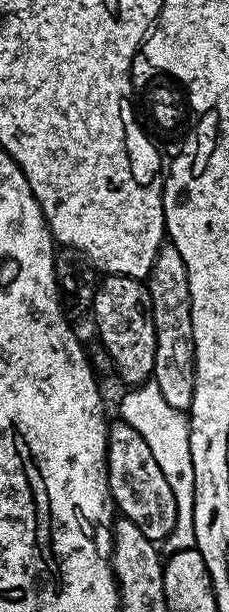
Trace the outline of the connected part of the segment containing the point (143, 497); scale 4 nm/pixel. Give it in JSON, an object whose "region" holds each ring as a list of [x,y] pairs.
{"region":[[[115,420],[107,427],[107,475],[111,489],[111,501],[122,517],[133,520],[138,530],[150,542],[163,544],[175,530],[175,521],[181,508],[169,488],[169,480],[161,473],[157,459],[145,438],[135,428],[122,420]]]}

